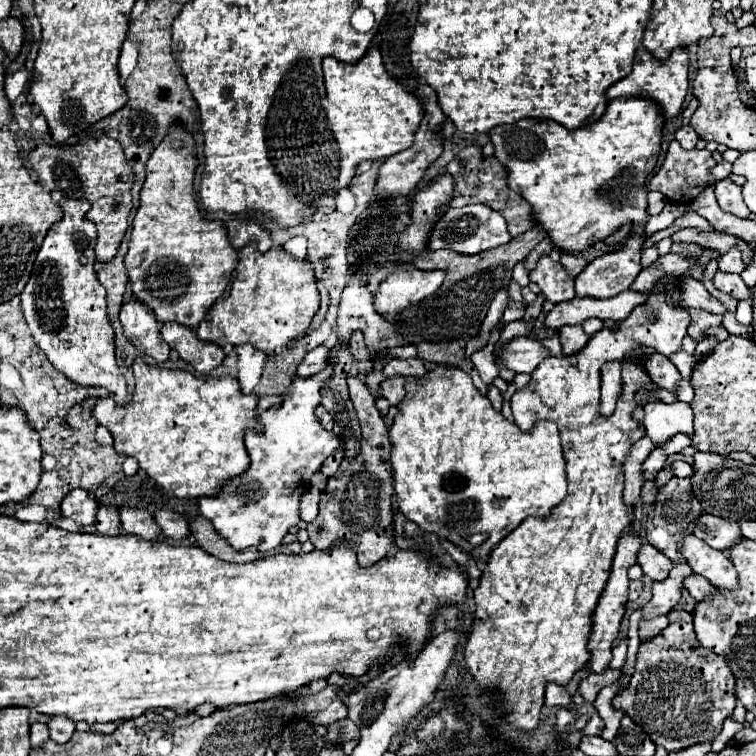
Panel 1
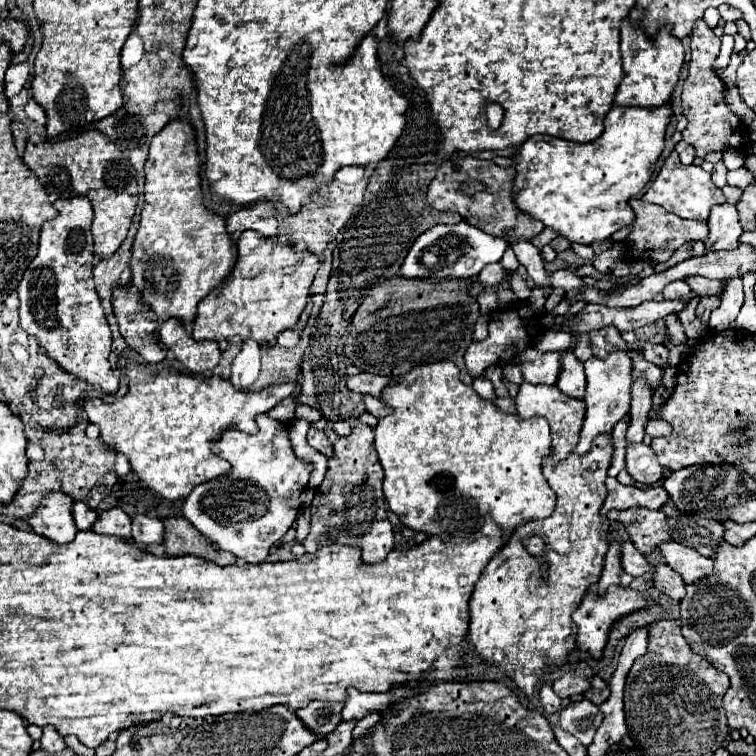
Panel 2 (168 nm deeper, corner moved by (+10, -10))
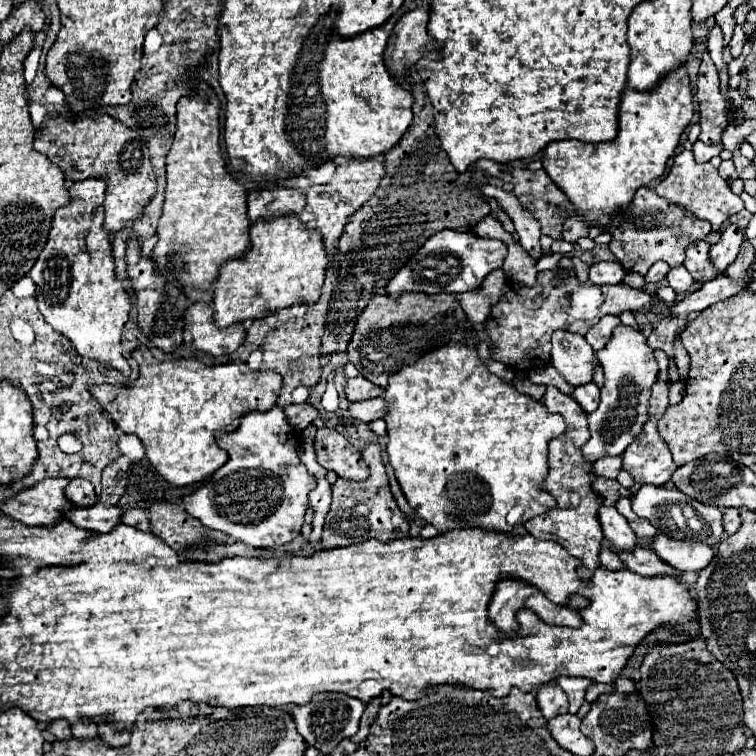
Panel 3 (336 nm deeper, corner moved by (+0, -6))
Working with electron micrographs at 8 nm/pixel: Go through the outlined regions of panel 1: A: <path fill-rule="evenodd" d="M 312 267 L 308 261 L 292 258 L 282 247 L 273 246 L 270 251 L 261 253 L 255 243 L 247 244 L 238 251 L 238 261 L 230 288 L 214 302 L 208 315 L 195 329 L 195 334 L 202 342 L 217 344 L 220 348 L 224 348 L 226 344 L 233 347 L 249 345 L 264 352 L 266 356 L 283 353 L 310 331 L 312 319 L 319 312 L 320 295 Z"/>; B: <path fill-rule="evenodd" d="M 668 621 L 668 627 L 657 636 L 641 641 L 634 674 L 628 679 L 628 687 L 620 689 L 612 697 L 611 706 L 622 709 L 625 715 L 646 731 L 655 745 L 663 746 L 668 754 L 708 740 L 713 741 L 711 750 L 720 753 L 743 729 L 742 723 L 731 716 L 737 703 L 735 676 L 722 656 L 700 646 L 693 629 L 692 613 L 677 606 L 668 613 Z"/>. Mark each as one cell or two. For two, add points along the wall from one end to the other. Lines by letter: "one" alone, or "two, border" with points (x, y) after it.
A: one
B: two, border (730, 715), (722, 722), (720, 730), (713, 740)

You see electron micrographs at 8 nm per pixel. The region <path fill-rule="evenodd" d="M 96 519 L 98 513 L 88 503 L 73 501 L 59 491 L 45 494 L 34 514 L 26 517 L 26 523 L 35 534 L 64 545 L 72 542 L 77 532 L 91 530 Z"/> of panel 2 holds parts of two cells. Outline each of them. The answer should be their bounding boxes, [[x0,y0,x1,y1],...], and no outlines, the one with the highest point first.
[[26,492,79,545],[71,501,98,531]]

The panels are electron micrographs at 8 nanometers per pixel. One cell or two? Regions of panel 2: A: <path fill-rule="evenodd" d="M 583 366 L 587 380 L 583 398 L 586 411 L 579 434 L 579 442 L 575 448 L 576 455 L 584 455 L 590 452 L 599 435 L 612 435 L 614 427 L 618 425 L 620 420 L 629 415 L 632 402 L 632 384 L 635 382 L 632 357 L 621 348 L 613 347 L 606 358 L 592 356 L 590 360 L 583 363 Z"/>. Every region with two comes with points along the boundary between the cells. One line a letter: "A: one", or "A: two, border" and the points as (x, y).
A: one

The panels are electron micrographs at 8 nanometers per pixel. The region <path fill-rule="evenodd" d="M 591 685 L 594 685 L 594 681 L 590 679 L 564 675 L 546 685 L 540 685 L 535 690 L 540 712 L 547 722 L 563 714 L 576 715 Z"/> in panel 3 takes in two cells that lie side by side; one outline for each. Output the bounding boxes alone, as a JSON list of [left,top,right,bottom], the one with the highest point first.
[[555,676,594,715],[535,681,569,722]]

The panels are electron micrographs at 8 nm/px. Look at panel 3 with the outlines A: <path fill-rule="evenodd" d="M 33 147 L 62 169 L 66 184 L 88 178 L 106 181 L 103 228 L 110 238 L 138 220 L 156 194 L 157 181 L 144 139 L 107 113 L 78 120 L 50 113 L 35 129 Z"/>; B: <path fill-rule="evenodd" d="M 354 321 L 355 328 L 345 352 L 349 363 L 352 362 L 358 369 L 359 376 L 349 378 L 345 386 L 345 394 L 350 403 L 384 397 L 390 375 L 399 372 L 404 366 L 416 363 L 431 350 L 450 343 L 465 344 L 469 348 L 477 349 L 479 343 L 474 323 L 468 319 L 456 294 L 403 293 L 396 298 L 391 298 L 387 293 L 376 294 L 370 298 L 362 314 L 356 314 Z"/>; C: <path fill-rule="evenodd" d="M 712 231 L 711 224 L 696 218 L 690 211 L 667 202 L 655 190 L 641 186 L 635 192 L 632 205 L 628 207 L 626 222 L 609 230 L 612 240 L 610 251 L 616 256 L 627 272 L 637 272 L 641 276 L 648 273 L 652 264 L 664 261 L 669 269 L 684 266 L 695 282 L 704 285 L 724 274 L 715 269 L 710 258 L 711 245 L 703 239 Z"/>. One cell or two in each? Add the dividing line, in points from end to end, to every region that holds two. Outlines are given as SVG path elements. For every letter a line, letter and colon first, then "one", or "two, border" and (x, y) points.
A: one
B: two, border (359, 375), (361, 374), (376, 385), (385, 388)
C: two, border (702, 240), (694, 241), (684, 250), (683, 265)

